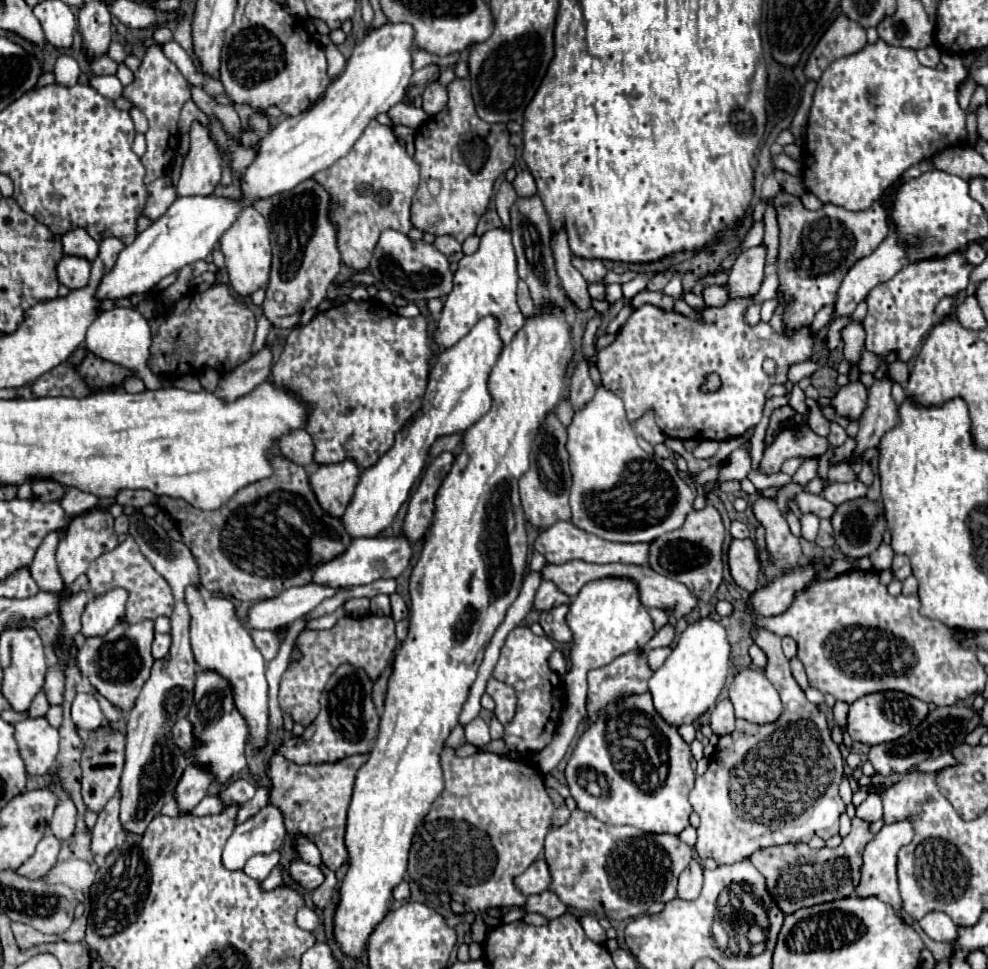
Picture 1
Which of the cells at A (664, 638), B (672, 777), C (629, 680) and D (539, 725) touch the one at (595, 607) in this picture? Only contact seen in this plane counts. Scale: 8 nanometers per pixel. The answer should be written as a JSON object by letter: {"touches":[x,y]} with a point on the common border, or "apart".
{"A":{"touches":[648,640]},"B":{"touches":[572,744]},"C":{"touches":[598,668]},"D":{"touches":[559,717]}}

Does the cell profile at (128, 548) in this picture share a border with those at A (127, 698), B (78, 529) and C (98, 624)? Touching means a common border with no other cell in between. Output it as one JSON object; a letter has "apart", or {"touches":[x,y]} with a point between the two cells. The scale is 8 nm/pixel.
{"A":{"touches":[139,621]},"B":{"touches":[99,556]},"C":{"touches":[114,588]}}

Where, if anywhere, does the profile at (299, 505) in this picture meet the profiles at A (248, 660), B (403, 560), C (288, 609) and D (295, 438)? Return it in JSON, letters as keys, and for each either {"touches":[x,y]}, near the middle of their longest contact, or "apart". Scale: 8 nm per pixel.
{"A":{"touches":[217,593]},"B":{"touches":[331,559]},"C":{"touches":[281,592]},"D":{"touches":[295,462]}}

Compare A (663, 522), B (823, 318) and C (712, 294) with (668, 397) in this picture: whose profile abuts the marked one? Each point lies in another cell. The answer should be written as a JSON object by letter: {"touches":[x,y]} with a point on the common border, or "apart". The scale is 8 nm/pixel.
{"A":{"touches":[619,398]},"B":{"touches":[813,331]},"C":{"touches":[718,307]}}

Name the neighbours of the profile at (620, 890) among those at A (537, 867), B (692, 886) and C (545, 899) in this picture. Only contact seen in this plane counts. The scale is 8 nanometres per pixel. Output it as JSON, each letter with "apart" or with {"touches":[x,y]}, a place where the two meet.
{"A":{"touches":[549,871]},"B":{"touches":[680,874]},"C":{"touches":[560,899]}}

